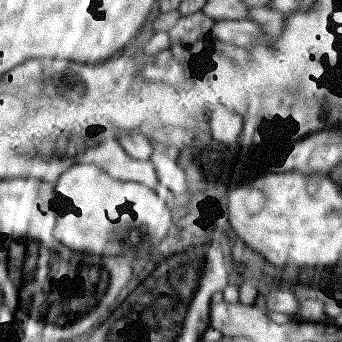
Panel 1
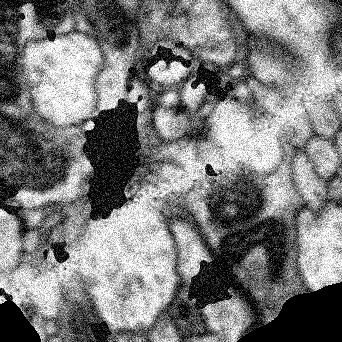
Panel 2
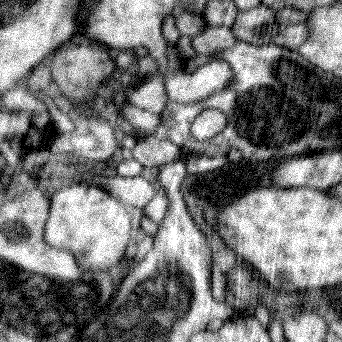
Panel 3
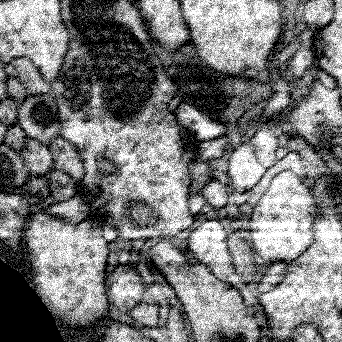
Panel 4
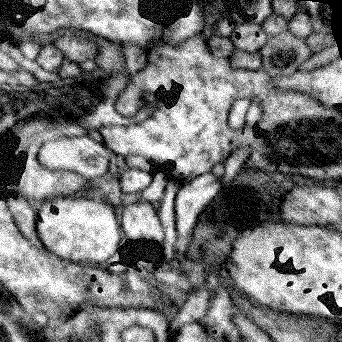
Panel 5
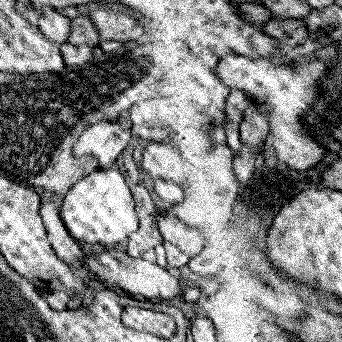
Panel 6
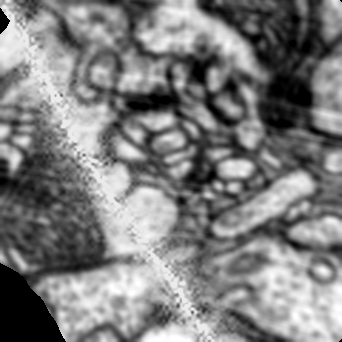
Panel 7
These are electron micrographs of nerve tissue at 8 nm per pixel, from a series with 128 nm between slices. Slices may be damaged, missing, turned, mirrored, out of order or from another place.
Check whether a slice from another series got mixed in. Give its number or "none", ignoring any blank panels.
none

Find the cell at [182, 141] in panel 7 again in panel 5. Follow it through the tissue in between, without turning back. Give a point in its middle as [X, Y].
[133, 180]

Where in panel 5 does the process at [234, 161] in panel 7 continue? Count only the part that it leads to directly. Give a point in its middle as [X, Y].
[139, 221]

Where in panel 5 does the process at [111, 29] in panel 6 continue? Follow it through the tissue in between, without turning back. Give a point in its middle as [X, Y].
[78, 51]

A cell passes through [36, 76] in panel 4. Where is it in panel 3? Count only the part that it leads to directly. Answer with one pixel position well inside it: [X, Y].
[290, 37]

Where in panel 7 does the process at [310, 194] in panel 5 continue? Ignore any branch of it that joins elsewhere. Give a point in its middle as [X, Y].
[336, 13]

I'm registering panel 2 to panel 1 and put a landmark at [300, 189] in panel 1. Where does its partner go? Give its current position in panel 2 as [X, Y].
[157, 250]

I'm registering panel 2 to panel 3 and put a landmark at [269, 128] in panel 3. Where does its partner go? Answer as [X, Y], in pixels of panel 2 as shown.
[225, 207]

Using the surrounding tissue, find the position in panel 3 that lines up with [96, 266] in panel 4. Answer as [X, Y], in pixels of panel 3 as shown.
[112, 25]

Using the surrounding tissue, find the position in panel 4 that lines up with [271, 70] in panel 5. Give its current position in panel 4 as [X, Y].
[52, 111]

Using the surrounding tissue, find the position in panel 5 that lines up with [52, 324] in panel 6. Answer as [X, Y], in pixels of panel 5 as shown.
[43, 332]

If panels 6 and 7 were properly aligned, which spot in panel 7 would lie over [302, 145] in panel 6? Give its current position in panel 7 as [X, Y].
[262, 28]

